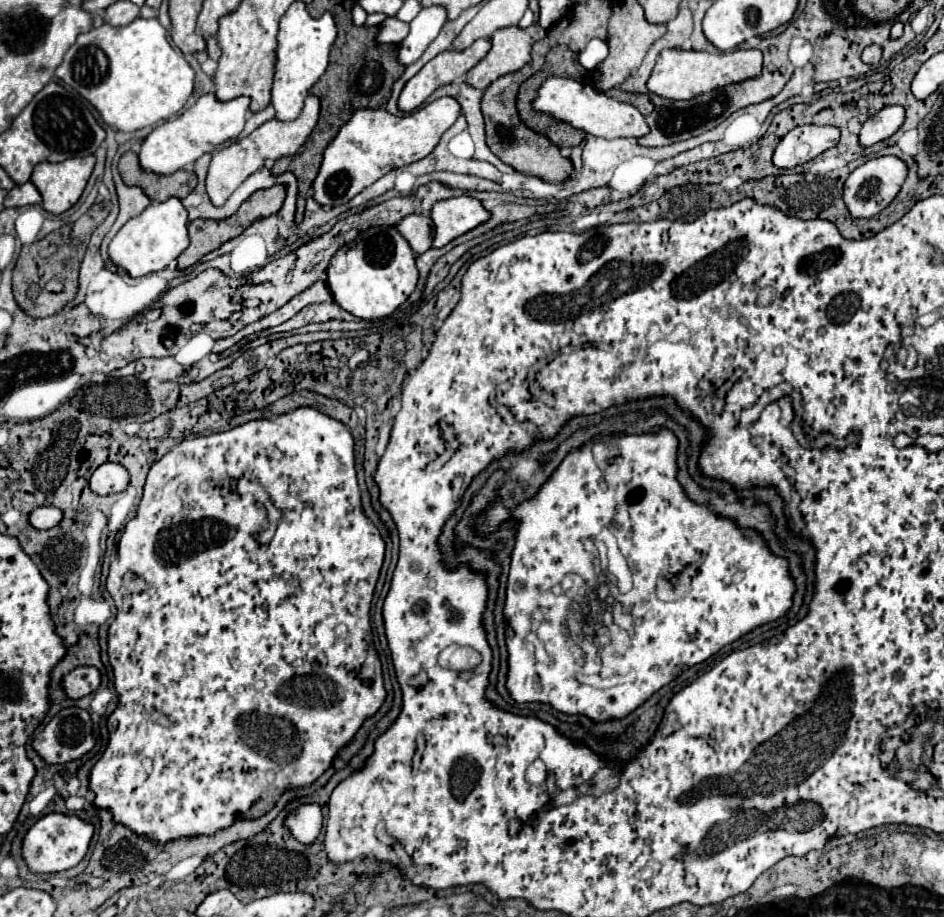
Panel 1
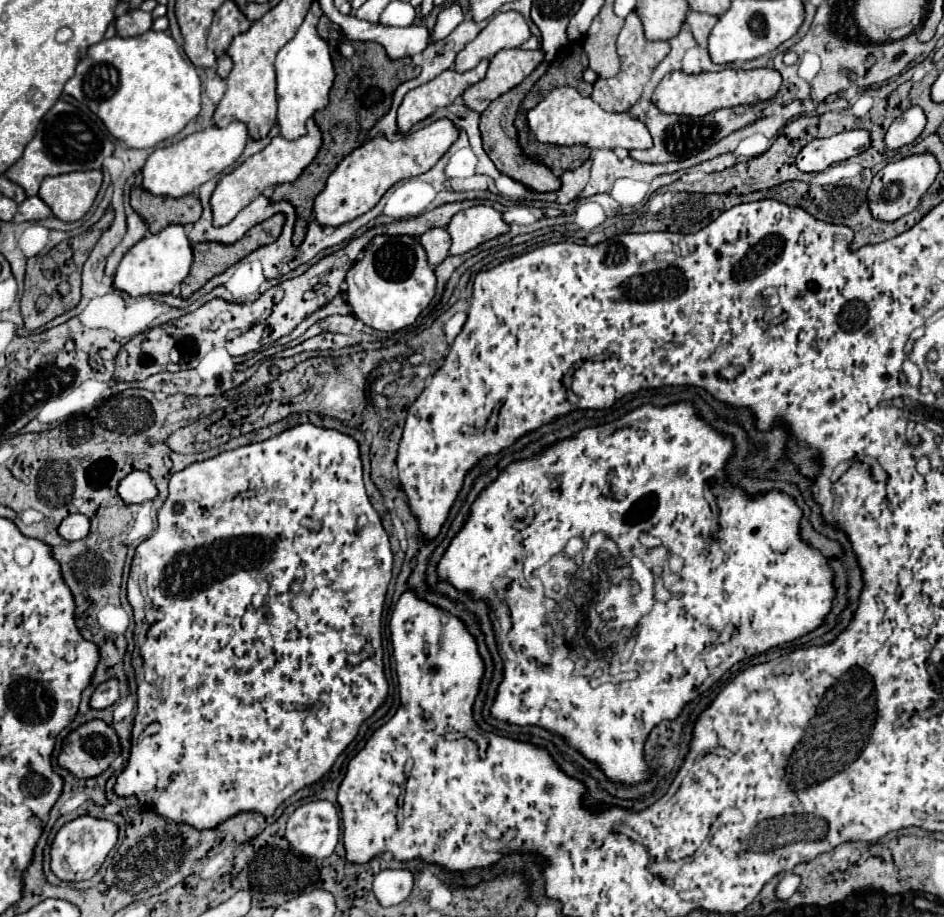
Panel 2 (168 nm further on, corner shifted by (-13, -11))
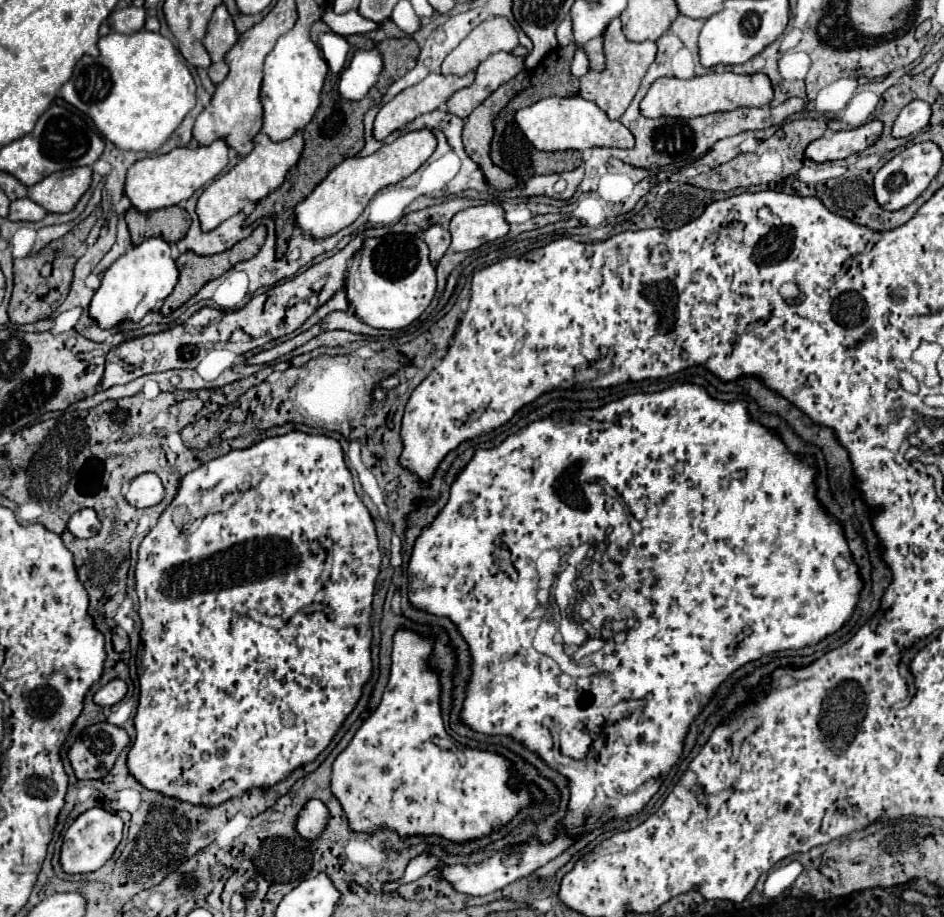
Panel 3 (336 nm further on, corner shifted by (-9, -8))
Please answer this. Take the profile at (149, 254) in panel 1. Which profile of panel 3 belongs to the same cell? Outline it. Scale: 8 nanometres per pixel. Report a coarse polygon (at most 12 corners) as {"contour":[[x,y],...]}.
{"contour":[[149,238],[105,270],[101,328],[139,322],[173,292],[169,242]]}

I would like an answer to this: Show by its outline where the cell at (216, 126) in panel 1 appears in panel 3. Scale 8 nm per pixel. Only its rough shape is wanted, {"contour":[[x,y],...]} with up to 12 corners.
{"contour":[[223,138],[143,158],[125,194],[139,212],[187,200],[229,162]]}

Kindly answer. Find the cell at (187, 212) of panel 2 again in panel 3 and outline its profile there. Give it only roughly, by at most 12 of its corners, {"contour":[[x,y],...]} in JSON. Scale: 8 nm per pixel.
{"contour":[[181,206],[135,212],[125,220],[135,244],[181,240],[191,216]]}

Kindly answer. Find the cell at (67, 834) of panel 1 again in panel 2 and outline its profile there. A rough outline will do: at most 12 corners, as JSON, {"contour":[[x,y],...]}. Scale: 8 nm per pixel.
{"contour":[[77,817],[51,847],[63,881],[91,879],[117,845],[119,827]]}

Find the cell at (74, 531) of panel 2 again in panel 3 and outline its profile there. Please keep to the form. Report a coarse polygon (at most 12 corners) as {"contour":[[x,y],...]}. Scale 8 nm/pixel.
{"contour":[[79,510],[67,530],[75,538],[91,538],[101,524],[95,510]]}

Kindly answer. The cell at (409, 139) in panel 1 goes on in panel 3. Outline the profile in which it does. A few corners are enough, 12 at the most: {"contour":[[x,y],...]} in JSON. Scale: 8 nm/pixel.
{"contour":[[423,128],[343,160],[303,202],[297,224],[327,238],[381,188],[435,152]]}

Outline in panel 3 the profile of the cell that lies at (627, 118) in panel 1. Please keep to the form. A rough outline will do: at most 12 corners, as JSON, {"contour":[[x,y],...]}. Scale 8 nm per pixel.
{"contour":[[581,96],[515,114],[537,150],[633,148],[635,136]]}

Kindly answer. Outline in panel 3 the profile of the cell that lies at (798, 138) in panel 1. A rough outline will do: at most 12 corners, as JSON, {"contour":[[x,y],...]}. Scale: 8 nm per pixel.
{"contour":[[883,124],[821,136],[805,148],[813,162],[847,158],[875,144]]}

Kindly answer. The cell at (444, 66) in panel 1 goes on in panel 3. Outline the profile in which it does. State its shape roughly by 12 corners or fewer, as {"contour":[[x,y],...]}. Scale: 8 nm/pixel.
{"contour":[[431,72],[379,110],[373,136],[385,140],[441,108],[475,80]]}

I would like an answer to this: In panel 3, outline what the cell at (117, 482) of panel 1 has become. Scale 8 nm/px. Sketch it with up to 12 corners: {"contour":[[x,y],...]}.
{"contour":[[153,472],[129,482],[125,498],[131,506],[147,508],[161,502],[163,490]]}

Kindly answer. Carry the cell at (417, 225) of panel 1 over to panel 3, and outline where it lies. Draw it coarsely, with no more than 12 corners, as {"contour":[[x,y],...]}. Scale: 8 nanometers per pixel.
{"contour":[[431,226],[423,240],[431,250],[429,260],[437,264],[451,244],[445,226]]}

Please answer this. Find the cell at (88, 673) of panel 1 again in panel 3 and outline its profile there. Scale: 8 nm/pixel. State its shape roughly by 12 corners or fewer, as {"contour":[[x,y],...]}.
{"contour":[[119,678],[97,690],[97,706],[113,706],[123,700],[127,684]]}

